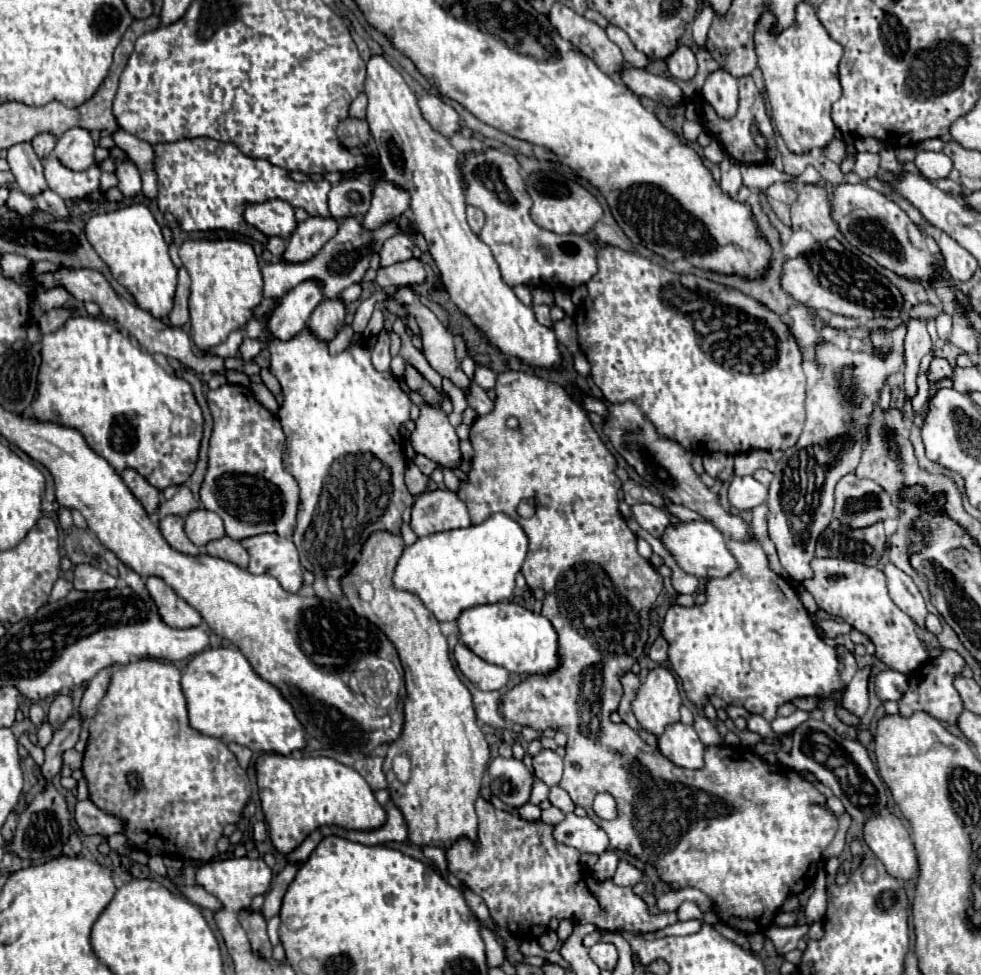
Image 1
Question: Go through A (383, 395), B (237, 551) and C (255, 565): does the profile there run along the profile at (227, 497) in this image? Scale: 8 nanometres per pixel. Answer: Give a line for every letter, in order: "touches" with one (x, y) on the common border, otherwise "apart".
A: touches (289, 473)
B: touches (231, 537)
C: touches (267, 532)

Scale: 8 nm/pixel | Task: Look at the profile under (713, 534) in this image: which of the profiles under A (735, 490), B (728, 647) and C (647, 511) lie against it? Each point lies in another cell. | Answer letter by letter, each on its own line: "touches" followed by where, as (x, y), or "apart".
A: apart
B: touches (734, 557)
C: touches (664, 530)

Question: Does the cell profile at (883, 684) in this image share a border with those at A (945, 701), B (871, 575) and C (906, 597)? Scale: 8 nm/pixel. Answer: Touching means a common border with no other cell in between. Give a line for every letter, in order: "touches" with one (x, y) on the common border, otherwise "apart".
A: touches (907, 689)
B: touches (899, 671)
C: apart

